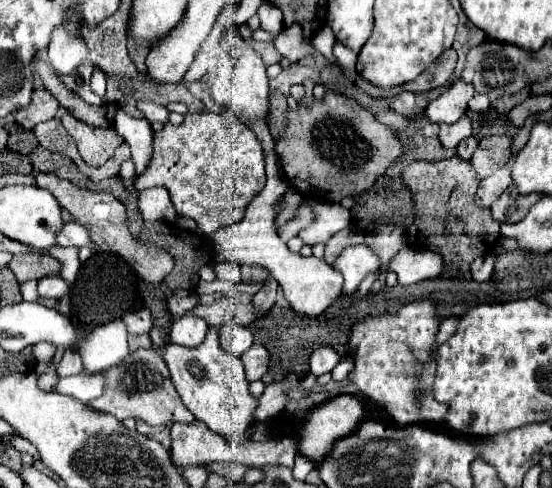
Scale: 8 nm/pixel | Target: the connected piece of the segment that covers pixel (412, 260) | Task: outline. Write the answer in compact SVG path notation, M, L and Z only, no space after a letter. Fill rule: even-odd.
M405 247L403 251L399 251L395 255L388 270L397 273L401 285L413 285L413 283L421 283L421 281L437 279L437 277L445 275L445 271L449 267L441 269L441 261L445 263L445 259L431 249Z

